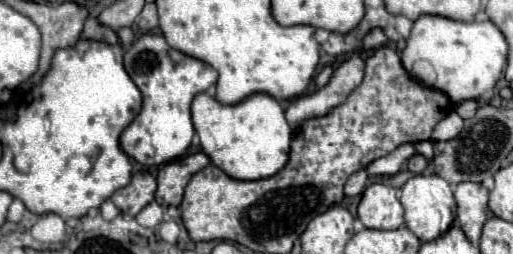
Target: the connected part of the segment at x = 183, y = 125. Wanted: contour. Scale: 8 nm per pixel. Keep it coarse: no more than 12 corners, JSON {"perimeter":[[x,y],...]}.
{"perimeter":[[143,34],[123,66],[143,94],[121,134],[145,166],[183,156],[209,64]]}

